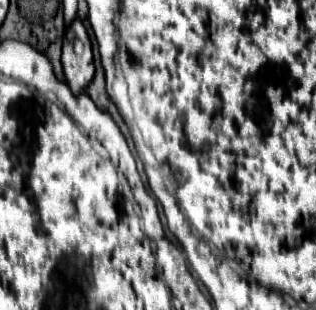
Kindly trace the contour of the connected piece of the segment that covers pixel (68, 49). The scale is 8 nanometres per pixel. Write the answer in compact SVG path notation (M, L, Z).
M75 18L65 30L61 62L65 64L63 68L65 80L73 90L73 94L85 92L95 76L95 64L93 64L93 52L91 52L87 30L79 18Z

